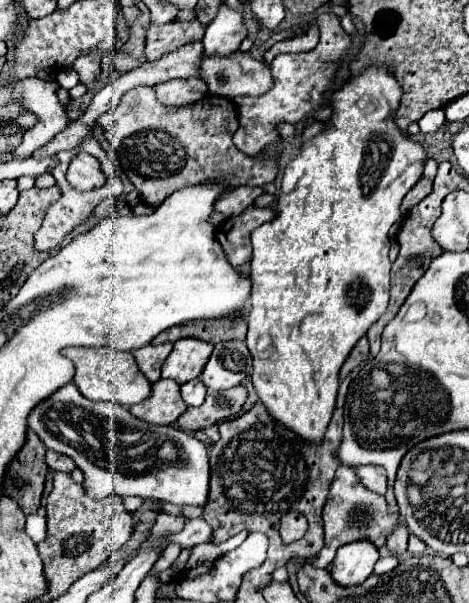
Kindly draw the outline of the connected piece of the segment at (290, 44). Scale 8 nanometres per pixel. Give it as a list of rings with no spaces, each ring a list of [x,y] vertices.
[[[312,26],[306,35],[277,42],[270,50],[265,53],[264,61],[267,65],[270,65],[274,57],[282,52],[308,52],[317,45],[318,41],[319,30],[316,26]]]

